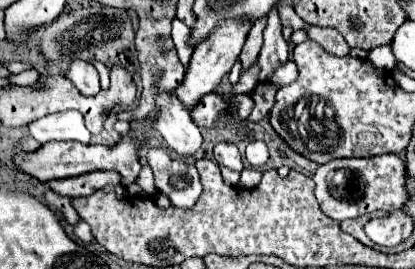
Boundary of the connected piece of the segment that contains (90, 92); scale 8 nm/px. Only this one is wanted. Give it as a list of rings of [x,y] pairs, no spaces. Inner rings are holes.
[[[71,60],[69,70],[65,72],[65,78],[69,78],[85,96],[95,96],[101,90],[99,72],[91,62]]]

